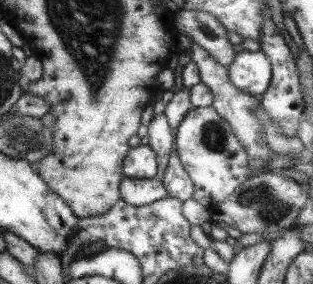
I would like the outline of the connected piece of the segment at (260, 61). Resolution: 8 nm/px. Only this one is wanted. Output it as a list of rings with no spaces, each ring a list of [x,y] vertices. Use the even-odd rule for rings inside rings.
[[[263,51],[237,53],[228,66],[231,84],[254,97],[261,97],[269,88],[272,77],[270,60]]]

